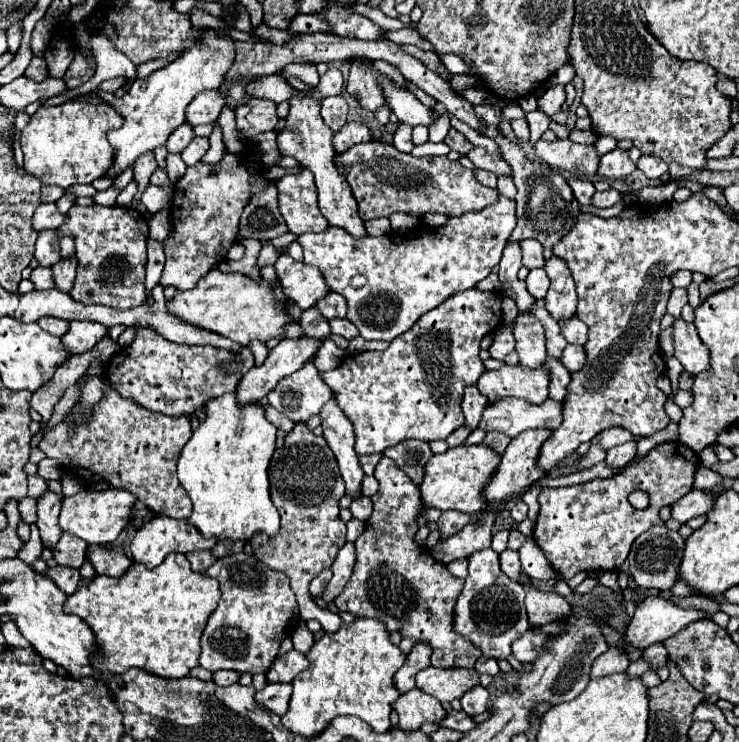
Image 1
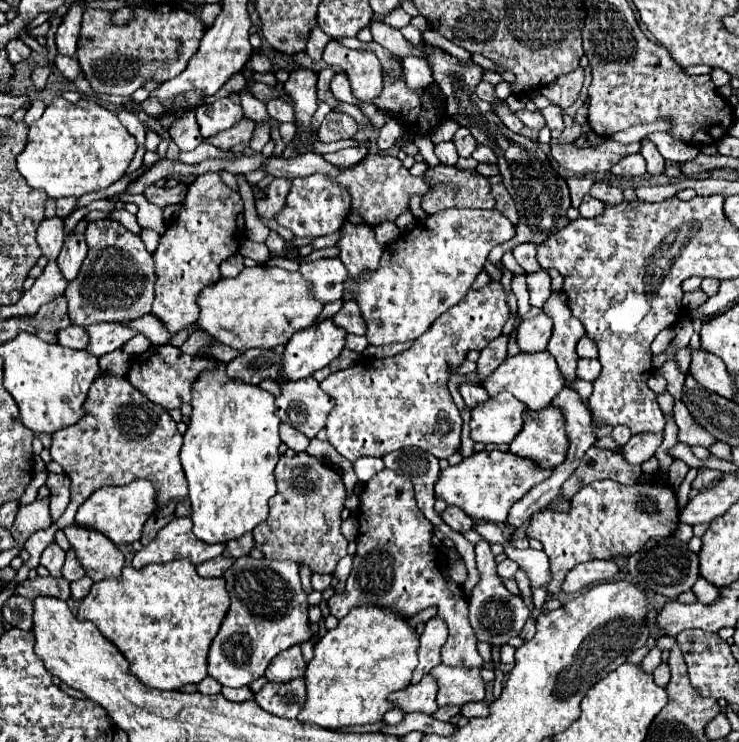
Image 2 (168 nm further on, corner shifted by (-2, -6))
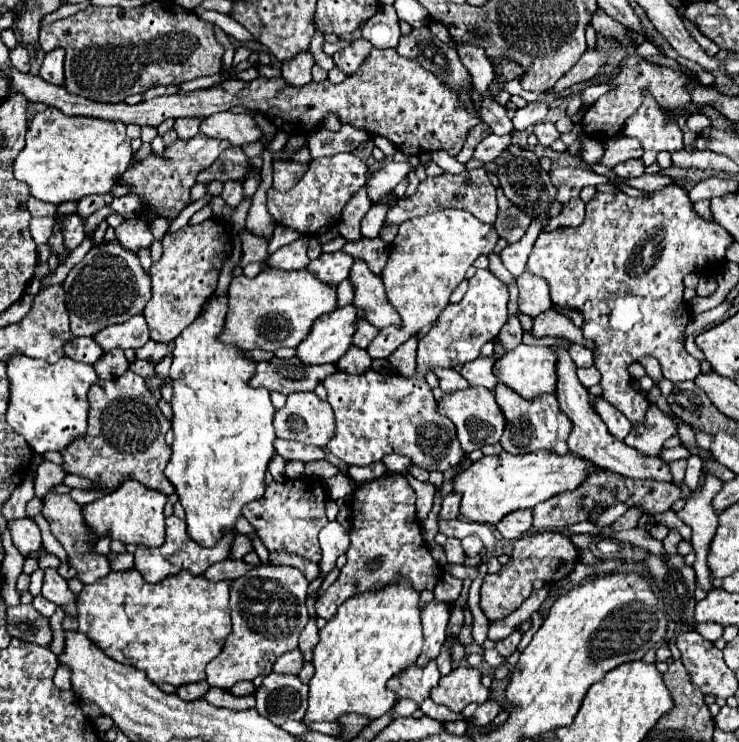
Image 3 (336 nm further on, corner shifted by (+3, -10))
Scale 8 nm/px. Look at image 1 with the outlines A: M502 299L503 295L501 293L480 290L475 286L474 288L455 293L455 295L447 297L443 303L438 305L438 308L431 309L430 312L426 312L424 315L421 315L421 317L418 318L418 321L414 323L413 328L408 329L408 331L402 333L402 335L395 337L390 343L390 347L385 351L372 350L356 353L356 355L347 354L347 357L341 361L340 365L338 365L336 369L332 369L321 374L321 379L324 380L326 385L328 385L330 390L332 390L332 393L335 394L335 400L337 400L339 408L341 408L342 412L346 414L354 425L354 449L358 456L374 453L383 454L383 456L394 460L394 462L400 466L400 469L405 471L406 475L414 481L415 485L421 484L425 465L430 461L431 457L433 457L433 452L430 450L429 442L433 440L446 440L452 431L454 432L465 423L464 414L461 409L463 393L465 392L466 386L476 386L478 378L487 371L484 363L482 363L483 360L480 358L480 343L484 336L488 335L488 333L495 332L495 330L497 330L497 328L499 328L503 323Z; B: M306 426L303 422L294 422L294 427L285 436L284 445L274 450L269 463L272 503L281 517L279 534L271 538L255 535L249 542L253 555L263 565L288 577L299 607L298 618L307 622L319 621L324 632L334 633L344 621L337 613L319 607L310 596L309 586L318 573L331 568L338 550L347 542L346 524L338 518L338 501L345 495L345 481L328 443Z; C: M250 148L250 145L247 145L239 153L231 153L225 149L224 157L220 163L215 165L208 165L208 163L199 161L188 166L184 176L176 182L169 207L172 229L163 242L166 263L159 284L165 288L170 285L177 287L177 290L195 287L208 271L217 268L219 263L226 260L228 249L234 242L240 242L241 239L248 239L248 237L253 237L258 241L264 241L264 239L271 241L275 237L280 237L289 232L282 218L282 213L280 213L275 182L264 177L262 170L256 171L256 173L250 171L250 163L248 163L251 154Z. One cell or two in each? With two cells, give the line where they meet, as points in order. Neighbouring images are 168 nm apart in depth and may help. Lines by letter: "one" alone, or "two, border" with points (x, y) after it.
A: two, border (428, 442), (420, 439), (401, 440), (386, 448), (383, 453)
B: one
C: two, border (271, 182), (261, 192), (254, 194), (243, 207), (235, 232), (235, 239), (237, 241)

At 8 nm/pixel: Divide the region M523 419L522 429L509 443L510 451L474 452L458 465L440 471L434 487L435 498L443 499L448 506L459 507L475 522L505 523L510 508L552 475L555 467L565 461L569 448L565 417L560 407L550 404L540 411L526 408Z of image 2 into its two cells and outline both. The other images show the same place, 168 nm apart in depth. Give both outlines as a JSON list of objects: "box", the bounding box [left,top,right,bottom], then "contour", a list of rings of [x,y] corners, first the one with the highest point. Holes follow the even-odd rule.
[{"box":[509,404,569,469],"contour":[[[550,404],[540,411],[531,411],[530,408],[526,408],[523,419],[522,429],[509,443],[510,453],[536,461],[537,465],[543,469],[555,469],[563,463],[569,448],[569,439],[565,431],[565,417],[560,407]]]},{"box":[434,450,553,524],"contour":[[[482,450],[463,458],[458,465],[440,471],[434,487],[435,498],[443,499],[448,506],[459,507],[475,522],[502,524],[505,523],[510,508],[535,485],[547,480],[553,470],[543,469],[536,461],[518,457],[510,451]]]}]

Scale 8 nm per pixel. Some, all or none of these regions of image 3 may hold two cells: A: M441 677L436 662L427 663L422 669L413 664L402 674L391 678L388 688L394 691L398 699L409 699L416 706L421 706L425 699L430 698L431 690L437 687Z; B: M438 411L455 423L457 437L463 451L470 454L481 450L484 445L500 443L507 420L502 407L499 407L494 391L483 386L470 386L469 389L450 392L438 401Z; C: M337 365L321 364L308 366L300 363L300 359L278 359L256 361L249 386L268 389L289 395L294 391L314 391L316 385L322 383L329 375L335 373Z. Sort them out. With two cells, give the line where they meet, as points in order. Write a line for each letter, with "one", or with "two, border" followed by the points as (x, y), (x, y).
A: one
B: one
C: one

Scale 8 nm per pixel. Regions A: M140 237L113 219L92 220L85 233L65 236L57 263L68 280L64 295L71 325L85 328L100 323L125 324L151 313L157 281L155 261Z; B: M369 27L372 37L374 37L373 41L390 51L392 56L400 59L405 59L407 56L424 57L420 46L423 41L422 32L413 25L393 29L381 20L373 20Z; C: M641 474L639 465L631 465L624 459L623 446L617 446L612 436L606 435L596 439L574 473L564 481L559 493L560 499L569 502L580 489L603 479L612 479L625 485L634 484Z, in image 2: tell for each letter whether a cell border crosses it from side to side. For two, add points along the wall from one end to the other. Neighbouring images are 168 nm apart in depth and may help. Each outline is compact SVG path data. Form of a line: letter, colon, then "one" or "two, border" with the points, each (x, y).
A: two, border (83, 233), (87, 246), (85, 257), (75, 277), (68, 282)
B: two, border (399, 29), (399, 32), (413, 46), (420, 47)
C: two, border (594, 446), (614, 450), (622, 454)

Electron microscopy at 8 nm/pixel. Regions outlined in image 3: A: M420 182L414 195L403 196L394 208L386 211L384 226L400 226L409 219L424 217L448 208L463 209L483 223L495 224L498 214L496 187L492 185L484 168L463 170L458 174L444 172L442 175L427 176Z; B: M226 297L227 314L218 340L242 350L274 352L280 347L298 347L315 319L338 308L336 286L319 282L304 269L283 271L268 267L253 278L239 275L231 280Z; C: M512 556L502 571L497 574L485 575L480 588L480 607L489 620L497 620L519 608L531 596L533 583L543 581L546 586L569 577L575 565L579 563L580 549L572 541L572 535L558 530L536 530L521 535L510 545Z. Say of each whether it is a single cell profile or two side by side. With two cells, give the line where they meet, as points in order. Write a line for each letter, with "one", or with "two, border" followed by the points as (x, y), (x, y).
A: one
B: one
C: one

